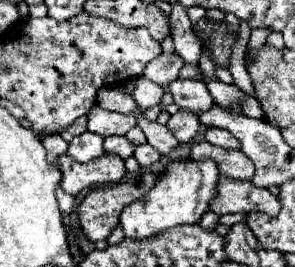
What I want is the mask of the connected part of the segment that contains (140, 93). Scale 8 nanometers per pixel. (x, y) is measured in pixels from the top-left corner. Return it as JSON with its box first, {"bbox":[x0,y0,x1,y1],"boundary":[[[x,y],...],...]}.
{"bbox":[132,77,164,113],"boundary":[[[146,77],[136,79],[136,89],[134,89],[132,97],[134,97],[140,113],[146,113],[146,109],[150,109],[154,105],[160,105],[162,95],[164,95],[164,89],[160,85],[148,81]]]}

